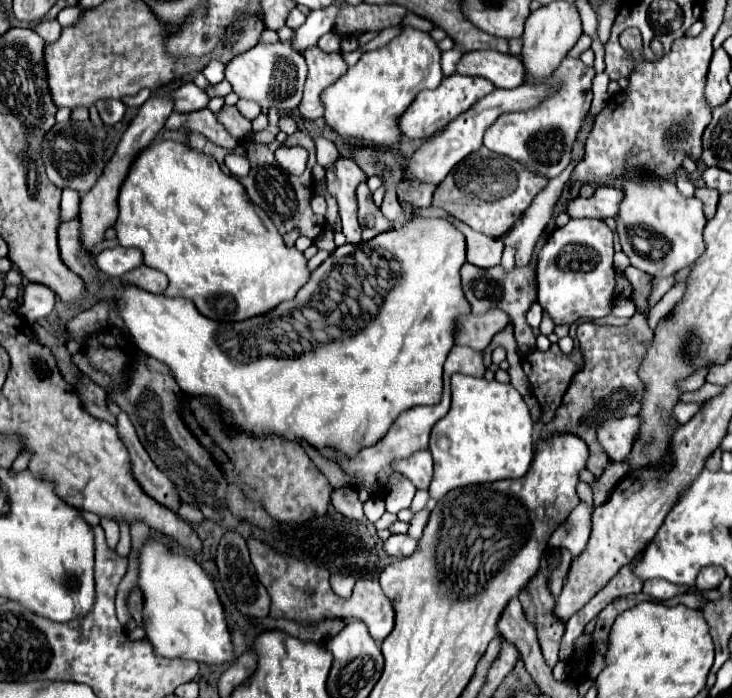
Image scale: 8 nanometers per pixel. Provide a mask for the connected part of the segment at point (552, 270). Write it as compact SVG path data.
M571 218L565 226L557 228L543 248L537 254L537 288L539 288L539 304L551 316L555 324L579 322L583 318L599 320L611 314L613 308L613 292L615 292L615 268L613 268L613 232L603 220L593 218Z

